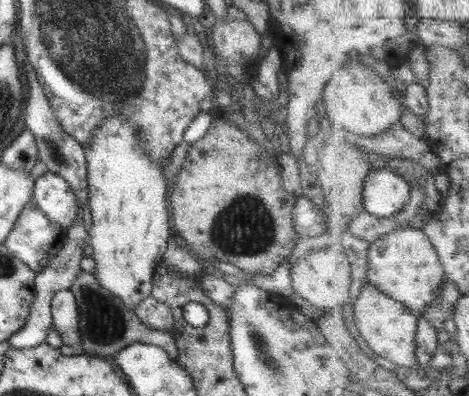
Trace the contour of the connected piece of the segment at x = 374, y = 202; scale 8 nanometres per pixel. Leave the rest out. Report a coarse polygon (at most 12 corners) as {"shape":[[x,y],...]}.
{"shape":[[388,169],[364,181],[369,213],[391,217],[413,185]]}

